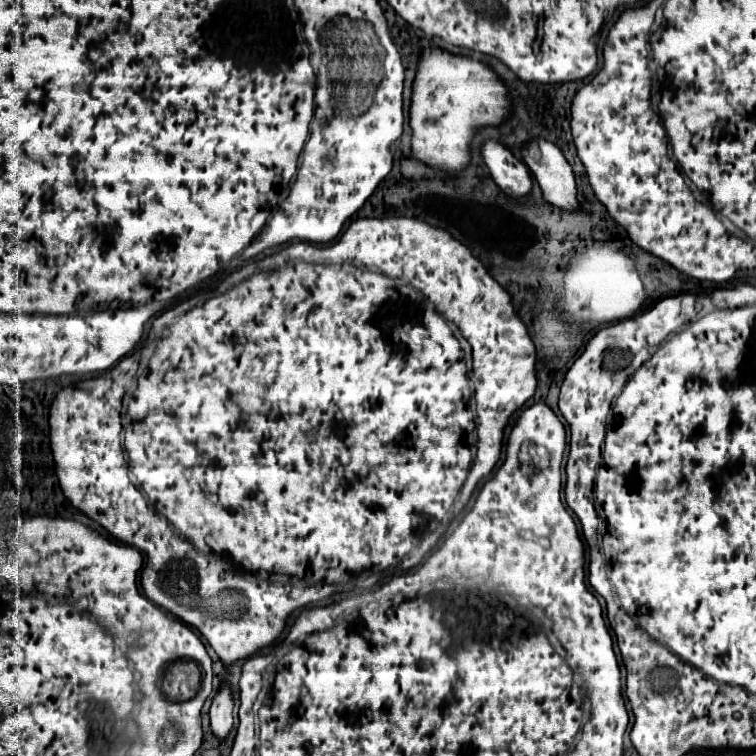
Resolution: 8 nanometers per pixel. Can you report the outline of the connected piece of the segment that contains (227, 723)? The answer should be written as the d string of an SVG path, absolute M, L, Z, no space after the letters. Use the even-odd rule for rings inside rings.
M225 685L215 695L211 705L211 731L219 741L225 741L233 731L233 701Z

